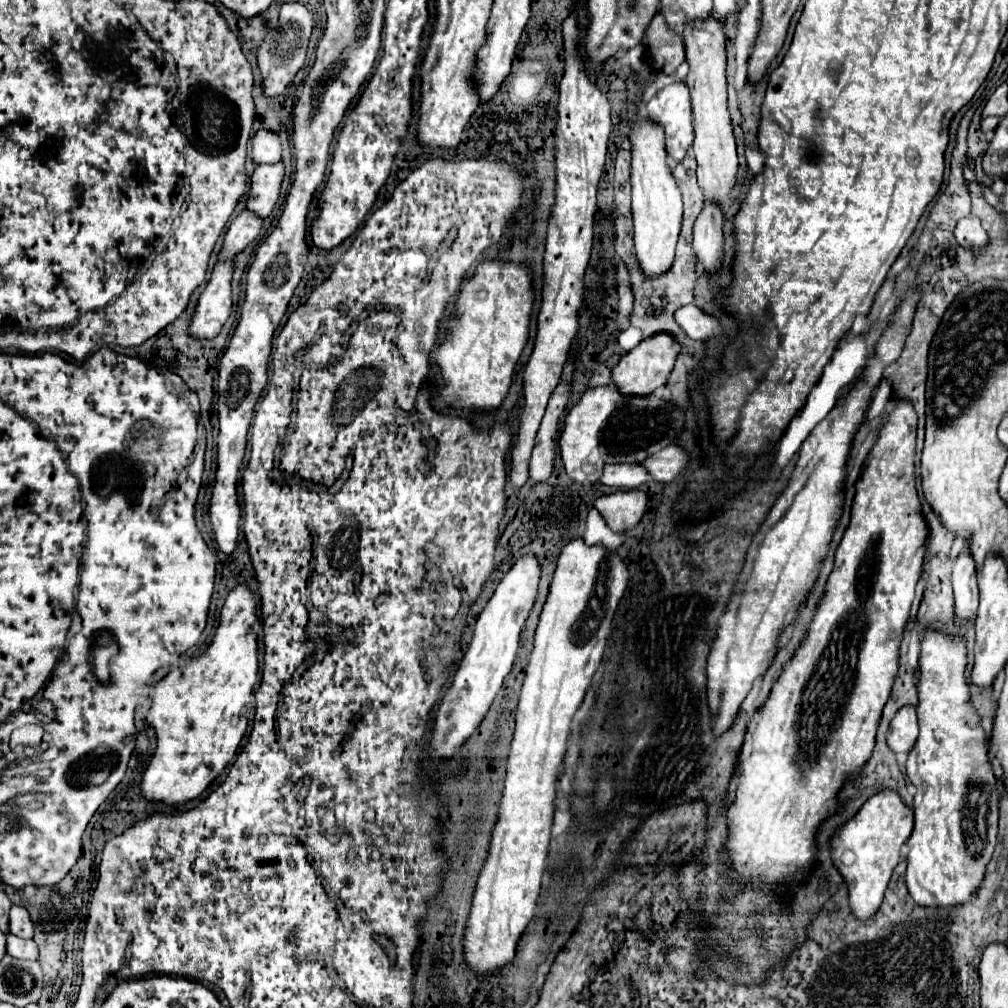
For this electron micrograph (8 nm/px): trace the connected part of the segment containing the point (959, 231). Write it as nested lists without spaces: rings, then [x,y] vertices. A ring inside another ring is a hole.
[[[972,216],[958,222],[954,236],[956,236],[956,242],[964,250],[978,252],[978,250],[984,250],[986,244],[988,244],[988,234],[986,234],[982,222],[978,218],[972,218]]]

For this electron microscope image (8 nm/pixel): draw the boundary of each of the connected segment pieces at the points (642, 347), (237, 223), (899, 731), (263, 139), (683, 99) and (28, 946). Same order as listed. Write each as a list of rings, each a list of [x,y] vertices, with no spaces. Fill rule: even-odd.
[[[666,332],[650,336],[650,338],[642,340],[634,350],[626,352],[620,358],[620,362],[612,370],[614,384],[620,386],[620,392],[624,392],[624,394],[638,394],[638,396],[650,394],[656,388],[666,384],[666,380],[668,380],[678,356],[680,356],[680,342],[674,336],[670,336]]]
[[[242,210],[232,220],[232,224],[230,224],[228,232],[226,232],[220,256],[232,258],[238,252],[242,252],[260,234],[260,228],[262,228],[260,216],[256,216],[252,210]]]
[[[902,706],[896,716],[890,722],[886,740],[892,752],[910,752],[912,744],[918,738],[918,722],[916,722],[916,708],[914,706]]]
[[[258,130],[252,140],[252,158],[256,164],[270,164],[280,162],[282,158],[282,144],[280,136],[274,130]]]
[[[672,82],[658,90],[646,104],[648,116],[664,126],[668,156],[678,162],[692,144],[692,102],[684,82]]]
[[[8,934],[8,954],[12,958],[26,958],[26,960],[38,960],[38,944],[34,940],[16,938],[14,934]]]

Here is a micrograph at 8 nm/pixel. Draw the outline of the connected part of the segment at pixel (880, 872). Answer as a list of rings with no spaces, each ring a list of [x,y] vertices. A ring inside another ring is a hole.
[[[878,792],[868,798],[860,812],[856,812],[848,822],[844,822],[830,840],[832,862],[842,874],[848,886],[848,904],[852,916],[858,920],[872,918],[884,898],[884,890],[890,882],[890,876],[900,860],[900,848],[912,832],[912,812],[906,808],[902,798],[896,792]],[[850,854],[850,862],[844,856]]]

